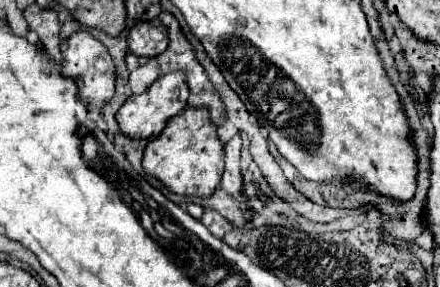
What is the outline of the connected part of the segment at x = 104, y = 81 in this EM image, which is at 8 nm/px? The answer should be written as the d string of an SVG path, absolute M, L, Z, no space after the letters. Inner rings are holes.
M77 31L69 37L63 57L65 57L63 73L65 73L65 77L75 79L75 83L79 87L79 97L97 107L103 107L115 93L115 65L113 65L113 59L111 59L107 47L101 41L97 41L93 35L89 35L85 31Z

